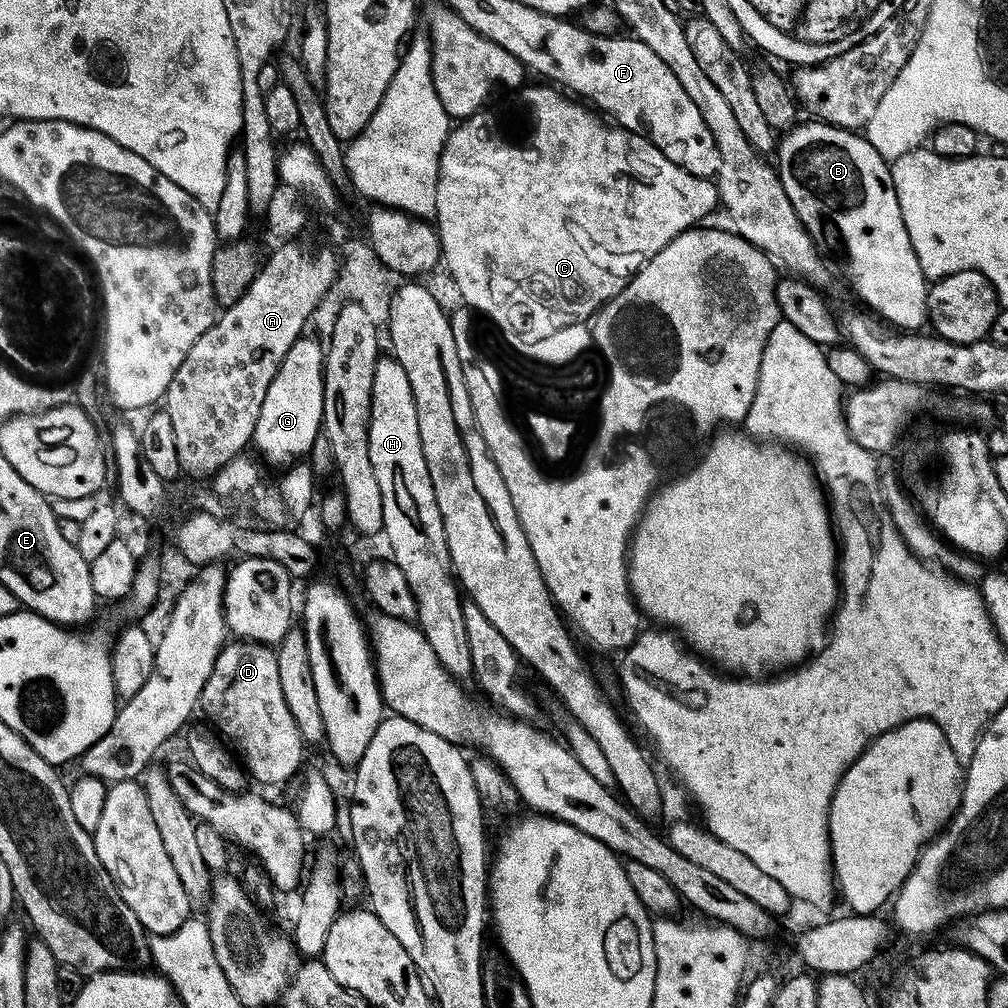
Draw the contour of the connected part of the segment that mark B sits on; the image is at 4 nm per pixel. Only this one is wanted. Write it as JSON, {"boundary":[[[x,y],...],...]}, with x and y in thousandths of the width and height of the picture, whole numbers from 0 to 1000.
{"boundary":[[[816,121],[805,122],[791,122],[772,139],[772,174],[792,216],[806,237],[815,243],[818,251],[826,250],[837,261],[837,274],[842,284],[849,289],[851,297],[862,302],[874,313],[874,318],[882,317],[893,327],[916,326],[913,324],[918,324],[921,315],[923,282],[915,272],[915,264],[911,264],[907,244],[903,244],[903,232],[899,232],[899,220],[895,220],[895,208],[891,204],[882,160],[871,153],[867,145],[863,145],[860,134],[850,133],[844,127],[829,127]]]}

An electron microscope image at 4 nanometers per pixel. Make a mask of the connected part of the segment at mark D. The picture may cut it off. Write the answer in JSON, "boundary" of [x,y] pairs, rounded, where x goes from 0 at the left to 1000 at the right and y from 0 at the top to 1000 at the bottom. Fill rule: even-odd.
{"boundary":[[[253,637],[224,638],[204,675],[196,702],[211,718],[209,721],[215,727],[218,725],[217,729],[233,743],[251,775],[282,778],[297,764],[302,754],[304,736],[298,730],[292,708],[288,708],[288,700],[284,700],[284,692],[280,692],[276,657],[273,646],[267,640]]]}

